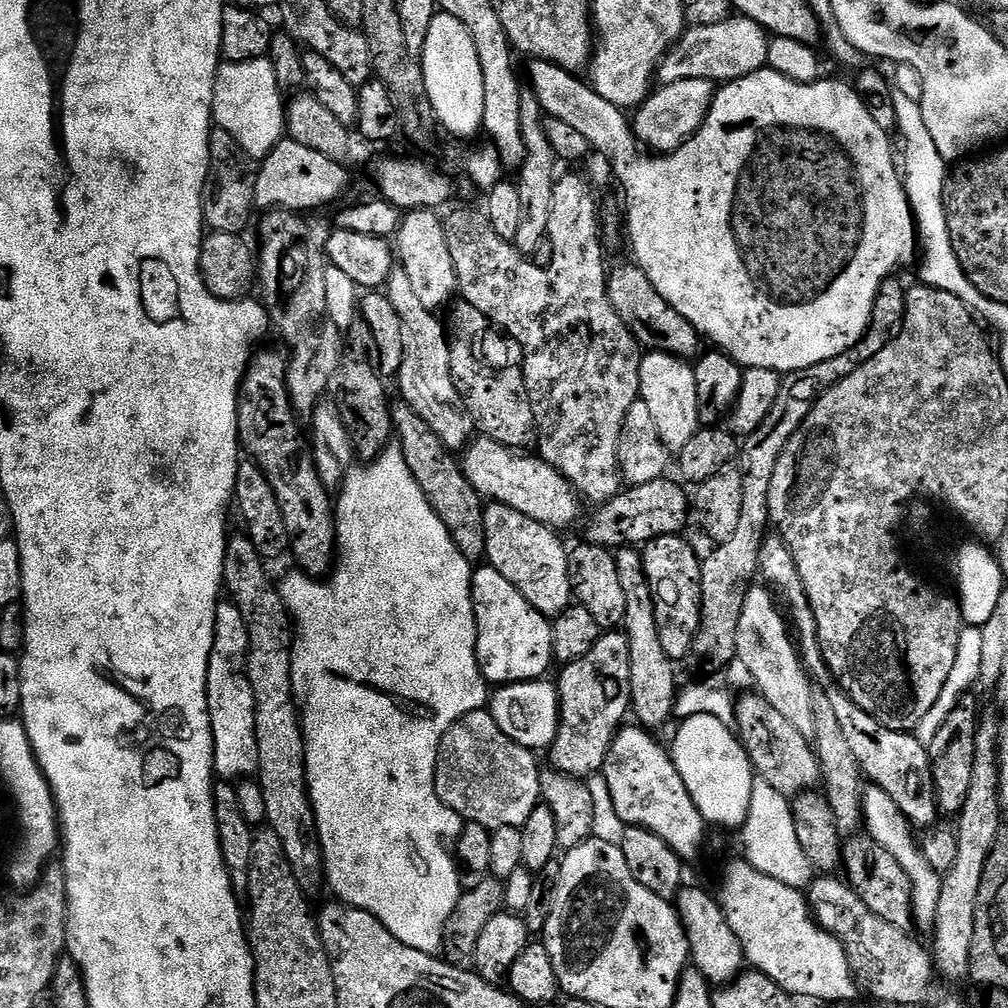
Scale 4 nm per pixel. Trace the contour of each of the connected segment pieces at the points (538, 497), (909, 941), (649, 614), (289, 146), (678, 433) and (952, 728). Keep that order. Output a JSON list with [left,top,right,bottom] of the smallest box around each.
[[462,436,581,530],[806,874,938,1004],[615,547,678,729],[256,138,349,214],[639,352,702,454],[928,692,980,815]]

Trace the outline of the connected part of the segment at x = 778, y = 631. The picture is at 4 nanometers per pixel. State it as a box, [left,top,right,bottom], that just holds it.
[736,587,813,738]

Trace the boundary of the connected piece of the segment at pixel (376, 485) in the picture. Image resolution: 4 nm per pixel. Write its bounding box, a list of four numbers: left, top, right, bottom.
[278,446,490,954]

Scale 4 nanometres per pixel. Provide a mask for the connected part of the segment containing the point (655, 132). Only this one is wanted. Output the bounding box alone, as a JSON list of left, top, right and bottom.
[634,78,713,154]

